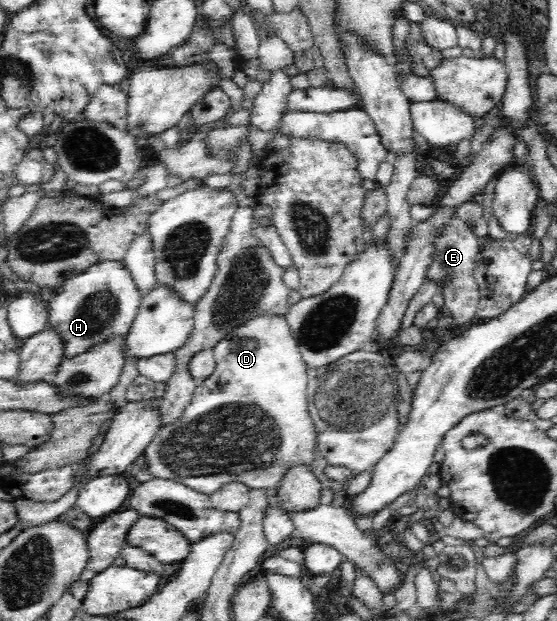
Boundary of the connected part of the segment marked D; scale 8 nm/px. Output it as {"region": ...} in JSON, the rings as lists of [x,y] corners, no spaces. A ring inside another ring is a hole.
{"region":[[[257,311],[252,317],[248,317],[245,321],[242,321],[240,325],[234,325],[210,349],[215,357],[215,370],[207,380],[197,384],[194,397],[187,411],[184,412],[183,419],[178,424],[174,424],[174,427],[167,427],[166,429],[159,428],[152,442],[145,447],[145,455],[149,459],[149,470],[152,471],[153,477],[162,477],[177,481],[187,485],[190,489],[198,493],[211,496],[221,485],[224,485],[224,482],[231,482],[232,480],[240,481],[240,483],[247,485],[250,490],[262,489],[262,487],[266,489],[274,488],[278,485],[280,477],[284,475],[285,469],[288,469],[289,462],[294,457],[311,466],[316,451],[314,449],[316,448],[317,434],[312,423],[312,418],[310,418],[308,413],[308,374],[306,374],[306,367],[304,367],[304,362],[302,362],[300,357],[298,340],[293,336],[285,314],[272,313],[271,311]]]}

